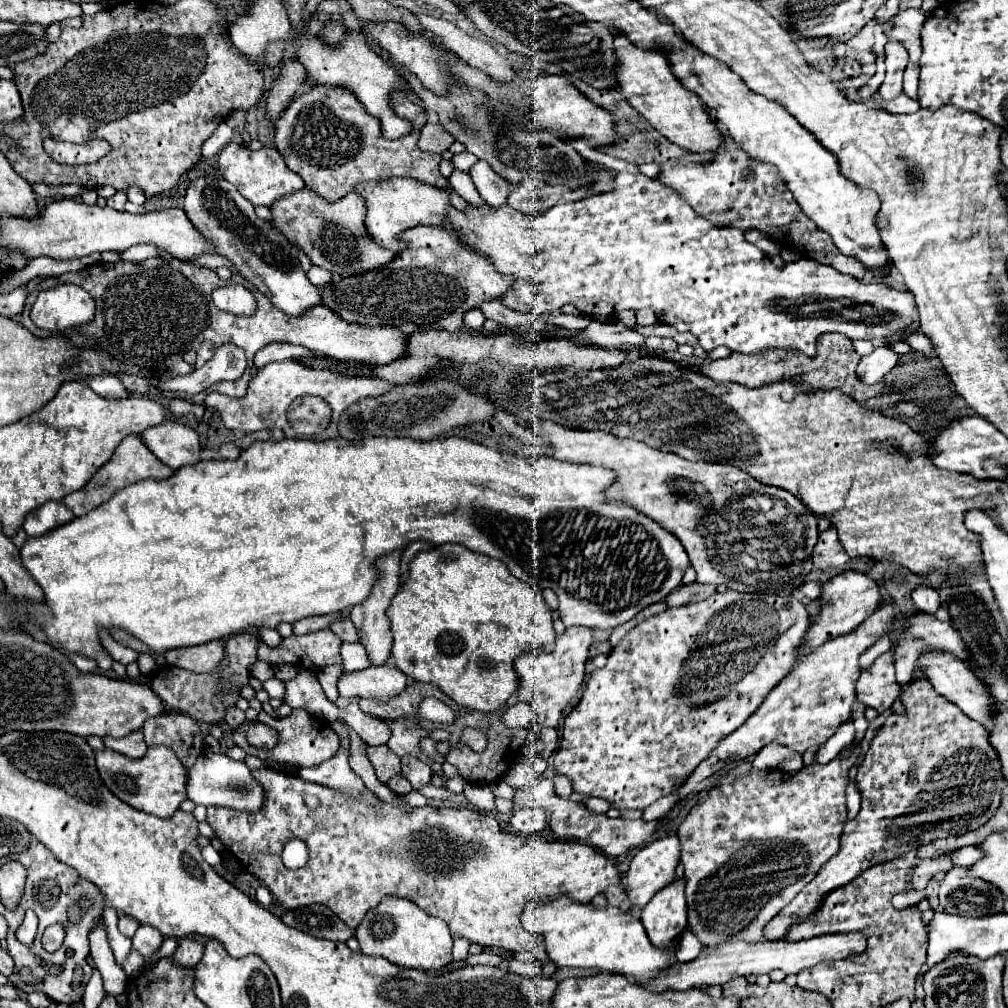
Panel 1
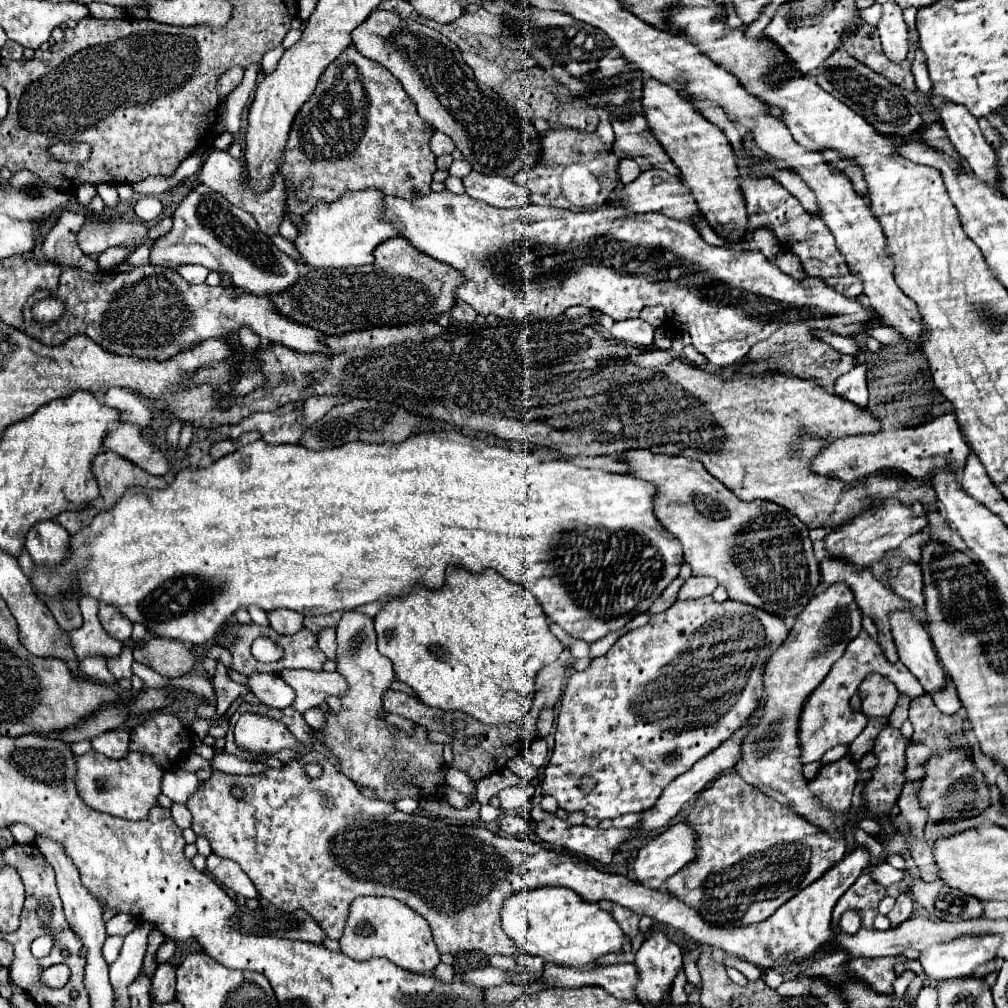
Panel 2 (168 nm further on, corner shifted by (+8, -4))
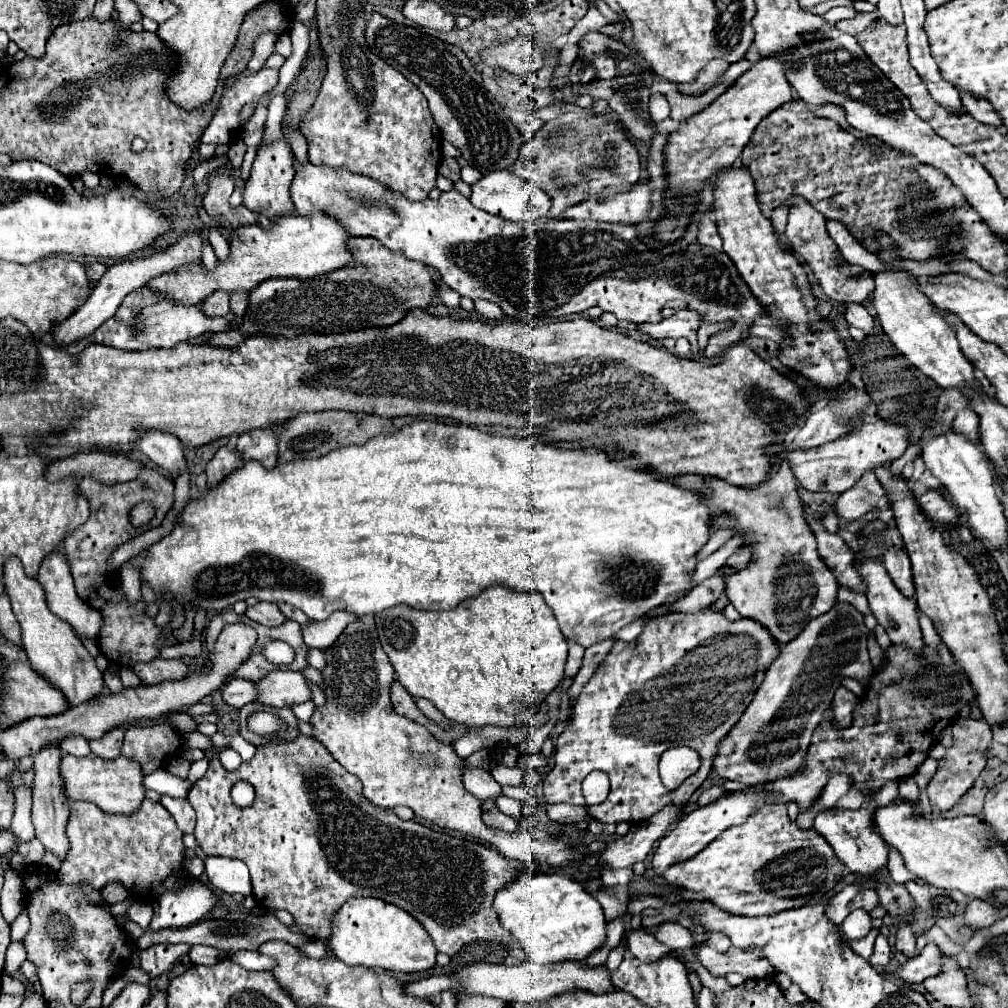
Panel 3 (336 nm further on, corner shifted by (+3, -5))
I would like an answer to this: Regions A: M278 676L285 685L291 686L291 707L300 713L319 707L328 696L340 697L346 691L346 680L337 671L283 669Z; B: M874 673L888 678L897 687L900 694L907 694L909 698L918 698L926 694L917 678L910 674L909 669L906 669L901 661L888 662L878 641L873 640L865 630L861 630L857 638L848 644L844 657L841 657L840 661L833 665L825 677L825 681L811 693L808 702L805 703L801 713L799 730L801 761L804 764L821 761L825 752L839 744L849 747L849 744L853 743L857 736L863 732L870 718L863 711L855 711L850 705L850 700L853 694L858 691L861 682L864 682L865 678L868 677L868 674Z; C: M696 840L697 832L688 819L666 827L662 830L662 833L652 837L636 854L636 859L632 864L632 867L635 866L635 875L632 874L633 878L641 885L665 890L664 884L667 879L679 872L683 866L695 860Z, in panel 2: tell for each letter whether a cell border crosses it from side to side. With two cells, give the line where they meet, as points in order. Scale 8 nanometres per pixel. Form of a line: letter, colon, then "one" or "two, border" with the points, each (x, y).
A: one
B: one
C: one

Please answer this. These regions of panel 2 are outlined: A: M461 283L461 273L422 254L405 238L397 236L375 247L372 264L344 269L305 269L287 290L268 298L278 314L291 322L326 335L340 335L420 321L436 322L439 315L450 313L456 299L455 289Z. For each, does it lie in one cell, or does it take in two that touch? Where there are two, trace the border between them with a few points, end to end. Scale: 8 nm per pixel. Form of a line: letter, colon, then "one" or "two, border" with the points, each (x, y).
A: one

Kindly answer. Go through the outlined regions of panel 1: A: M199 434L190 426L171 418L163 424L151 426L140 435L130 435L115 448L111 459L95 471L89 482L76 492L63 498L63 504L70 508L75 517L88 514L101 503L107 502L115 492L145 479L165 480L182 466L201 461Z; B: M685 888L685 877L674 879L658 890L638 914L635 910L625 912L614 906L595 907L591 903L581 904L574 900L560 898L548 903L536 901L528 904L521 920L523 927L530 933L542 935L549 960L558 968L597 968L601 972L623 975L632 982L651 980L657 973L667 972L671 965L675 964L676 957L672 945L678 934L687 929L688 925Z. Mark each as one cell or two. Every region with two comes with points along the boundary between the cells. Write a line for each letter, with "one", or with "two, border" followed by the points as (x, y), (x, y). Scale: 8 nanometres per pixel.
A: two, border (140, 435), (139, 437), (142, 441), (166, 465), (174, 470)
B: two, border (638, 913), (648, 939), (657, 946), (665, 944), (671, 947)

